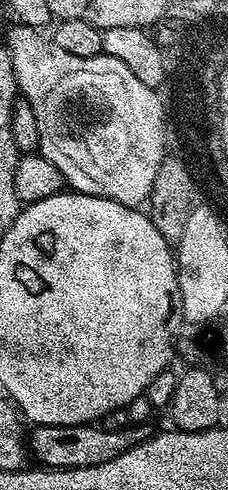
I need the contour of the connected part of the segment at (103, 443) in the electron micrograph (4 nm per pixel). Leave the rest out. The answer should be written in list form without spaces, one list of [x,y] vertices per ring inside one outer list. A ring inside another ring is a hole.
[[[99,424],[86,425],[38,425],[30,433],[30,453],[37,457],[41,466],[50,469],[81,469],[82,467],[98,467],[98,463],[110,463],[110,459],[118,459],[130,447],[148,440],[150,429],[148,425],[132,425],[122,431],[106,431]]]

